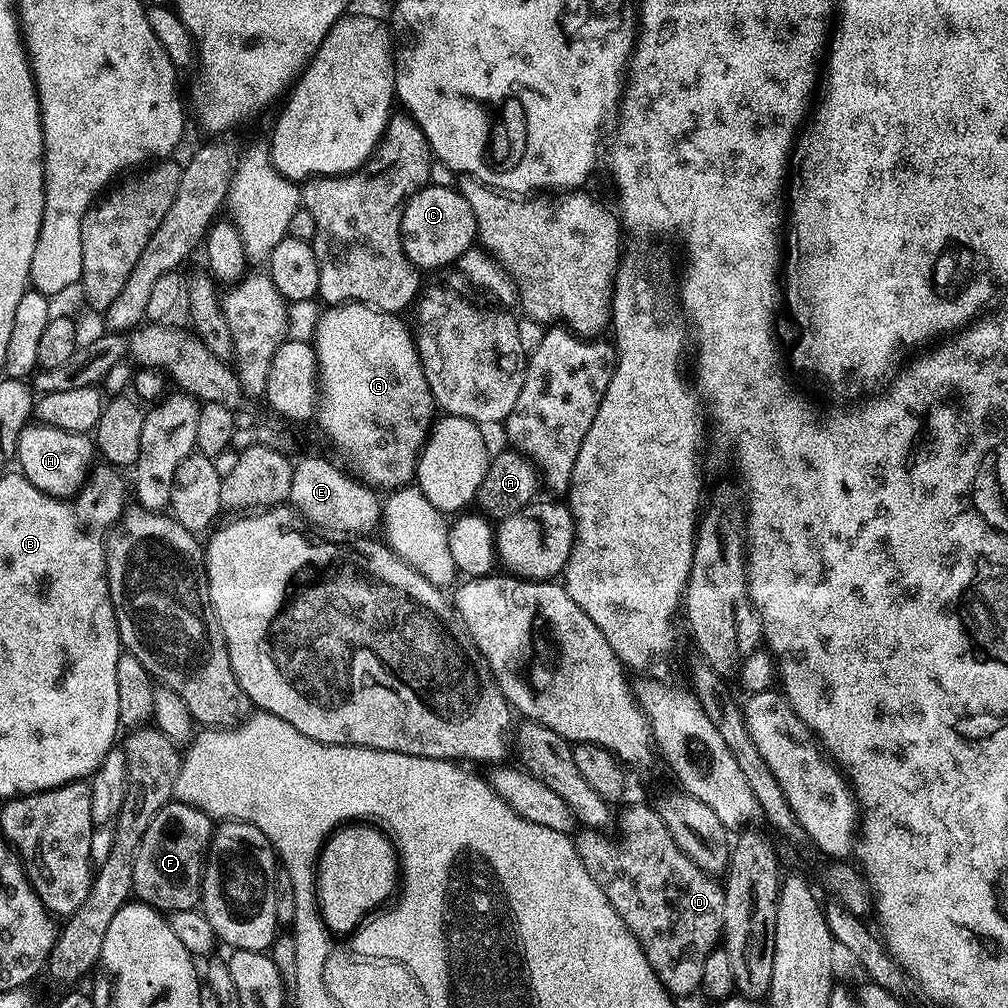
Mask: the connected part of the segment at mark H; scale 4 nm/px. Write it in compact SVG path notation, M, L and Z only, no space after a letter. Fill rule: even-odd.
M29 422L18 434L15 463L20 475L36 489L60 499L70 498L83 487L95 455L93 439L85 433L58 430L39 422Z

